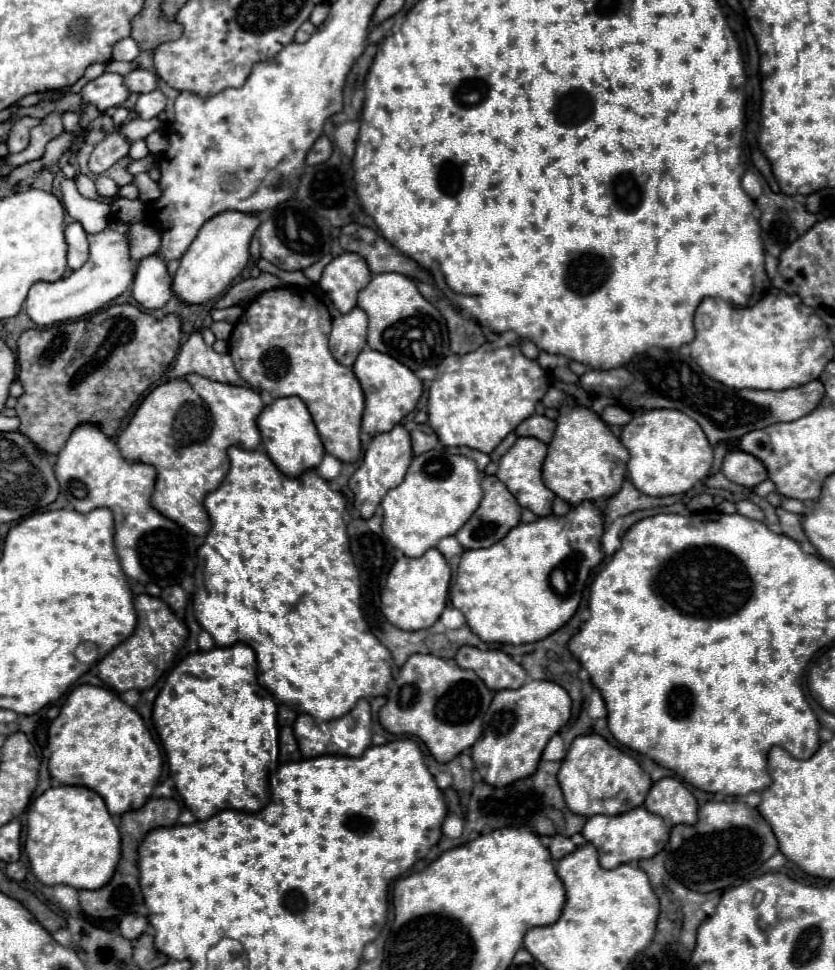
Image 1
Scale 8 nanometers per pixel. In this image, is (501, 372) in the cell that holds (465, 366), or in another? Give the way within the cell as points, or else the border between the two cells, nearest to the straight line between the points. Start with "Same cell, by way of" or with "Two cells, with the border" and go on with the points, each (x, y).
Same cell, by way of (466, 366)

